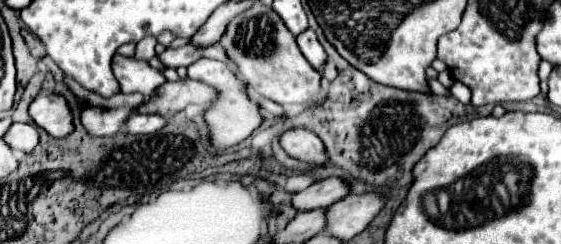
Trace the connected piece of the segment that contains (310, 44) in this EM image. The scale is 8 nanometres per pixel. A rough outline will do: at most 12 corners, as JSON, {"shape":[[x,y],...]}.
{"shape":[[312,29],[296,37],[314,69],[326,63],[326,51]]}

